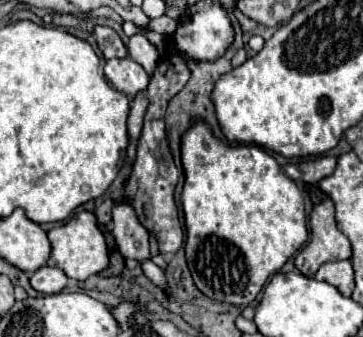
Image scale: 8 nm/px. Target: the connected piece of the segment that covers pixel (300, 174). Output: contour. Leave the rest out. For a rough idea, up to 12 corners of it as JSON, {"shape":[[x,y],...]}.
{"shape":[[323,155],[283,169],[293,181],[317,185],[335,171],[337,157]]}

